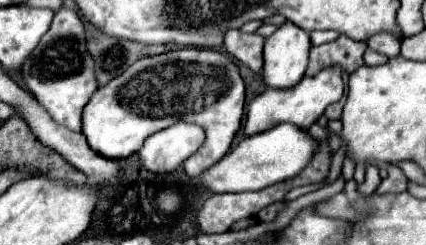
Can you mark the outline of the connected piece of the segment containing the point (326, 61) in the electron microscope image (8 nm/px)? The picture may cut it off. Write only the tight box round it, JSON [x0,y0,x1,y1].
[306,35,364,81]

